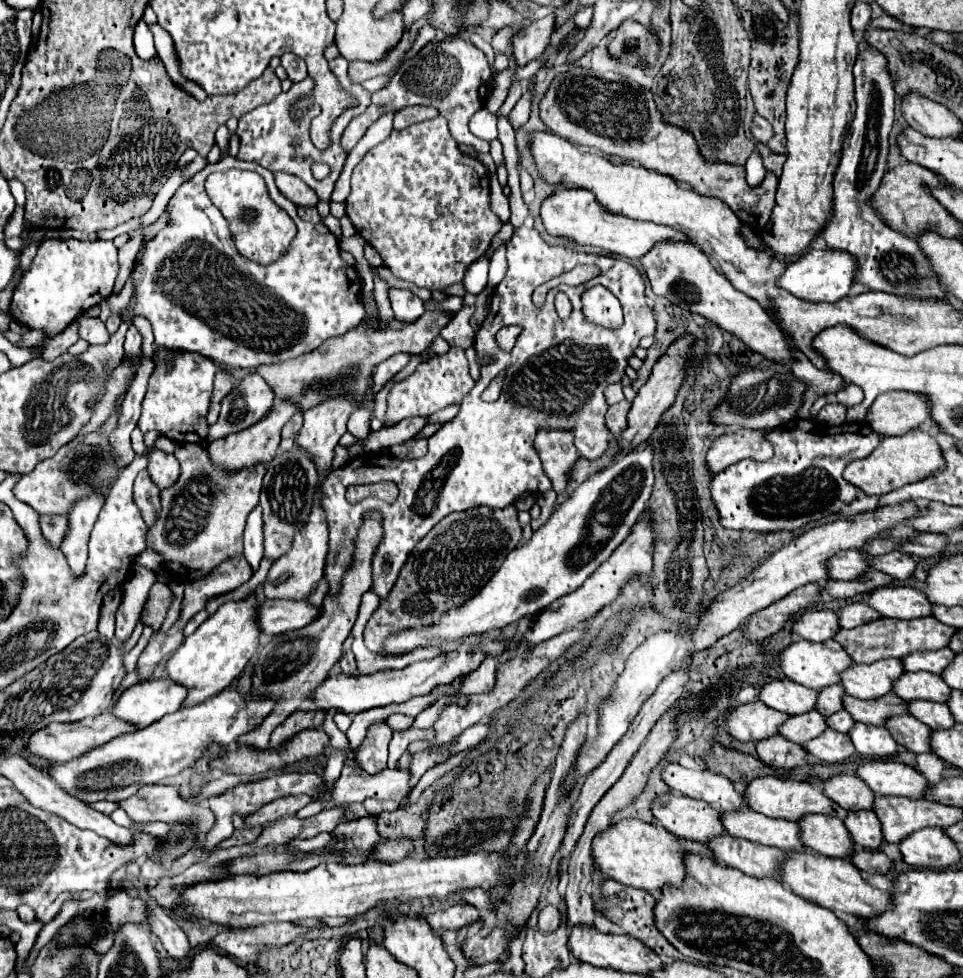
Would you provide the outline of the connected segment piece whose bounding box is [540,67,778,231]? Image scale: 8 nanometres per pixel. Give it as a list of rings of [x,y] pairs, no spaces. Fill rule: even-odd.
[[[574,67],[568,73],[558,75],[552,81],[544,99],[540,101],[540,117],[542,117],[544,125],[554,135],[560,135],[562,139],[566,139],[574,145],[586,145],[586,147],[598,149],[606,155],[614,155],[622,161],[638,161],[646,169],[652,169],[658,173],[668,173],[678,183],[688,183],[700,195],[716,197],[716,199],[724,201],[744,225],[750,225],[756,231],[762,231],[770,219],[770,213],[774,209],[774,193],[778,187],[778,179],[772,173],[766,175],[766,179],[762,181],[760,187],[752,189],[752,187],[748,187],[748,183],[744,179],[744,175],[746,175],[744,169],[740,169],[738,165],[720,165],[720,163],[708,165],[706,161],[702,161],[700,153],[696,153],[696,143],[692,141],[692,135],[688,131],[676,129],[672,125],[664,125],[662,117],[656,113],[656,103],[652,101],[652,93],[648,89],[640,89],[638,85],[630,85],[618,73],[598,73],[598,71]]]

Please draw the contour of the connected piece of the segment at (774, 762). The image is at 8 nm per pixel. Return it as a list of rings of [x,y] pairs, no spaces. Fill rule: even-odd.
[[[780,735],[758,741],[756,753],[766,765],[780,769],[794,769],[798,765],[806,765],[806,755],[808,755],[802,751],[802,745],[796,745]]]

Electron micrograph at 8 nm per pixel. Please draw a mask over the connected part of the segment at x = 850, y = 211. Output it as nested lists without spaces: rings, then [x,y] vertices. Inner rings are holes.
[[[866,47],[856,59],[854,79],[856,79],[856,115],[854,115],[854,121],[850,123],[848,135],[844,139],[840,165],[834,173],[834,181],[832,181],[832,189],[834,189],[832,215],[818,237],[824,239],[828,249],[832,249],[832,251],[842,249],[842,251],[848,251],[850,255],[856,257],[858,269],[854,275],[854,283],[864,285],[868,291],[884,291],[884,293],[892,293],[892,295],[900,295],[900,297],[944,301],[946,291],[940,285],[940,279],[938,279],[936,271],[932,269],[928,257],[920,249],[920,245],[914,239],[900,237],[900,233],[896,233],[894,229],[888,229],[884,225],[884,221],[880,221],[880,217],[876,217],[876,213],[872,213],[872,209],[868,209],[868,197],[872,197],[872,193],[876,191],[876,185],[880,185],[880,177],[884,177],[884,173],[888,169],[888,165],[886,165],[888,151],[890,151],[888,139],[890,139],[890,129],[892,129],[892,121],[894,121],[896,93],[894,93],[894,85],[892,85],[892,77],[888,73],[888,67],[884,65],[884,57],[880,57],[880,53],[872,53],[872,49]]]

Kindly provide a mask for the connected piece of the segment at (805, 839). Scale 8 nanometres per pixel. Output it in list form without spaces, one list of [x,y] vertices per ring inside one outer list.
[[[808,813],[798,821],[798,827],[804,847],[810,847],[820,855],[844,859],[854,847],[848,829],[844,829],[844,823],[838,817]]]

